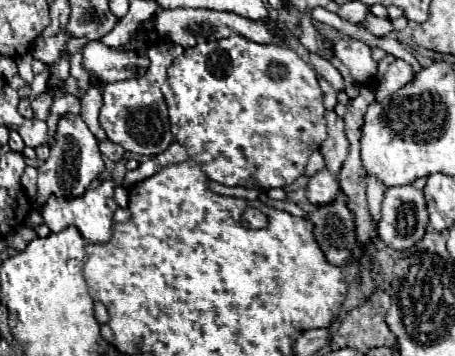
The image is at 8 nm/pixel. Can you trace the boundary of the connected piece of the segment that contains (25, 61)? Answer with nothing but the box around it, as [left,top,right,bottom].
[16,53,34,85]

